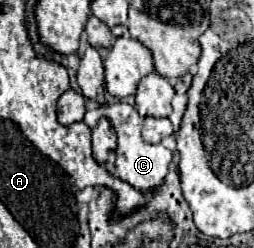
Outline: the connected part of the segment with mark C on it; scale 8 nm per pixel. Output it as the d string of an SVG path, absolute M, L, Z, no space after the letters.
M119 101L119 103L109 105L109 107L87 111L83 122L92 129L101 117L107 117L117 131L117 143L119 143L117 145L117 169L115 169L113 175L131 183L135 189L139 189L145 195L157 191L165 183L165 177L169 173L169 163L173 159L173 151L163 147L163 145L151 145L151 143L143 141L143 137L141 137L141 117L139 117L137 109L129 103Z

